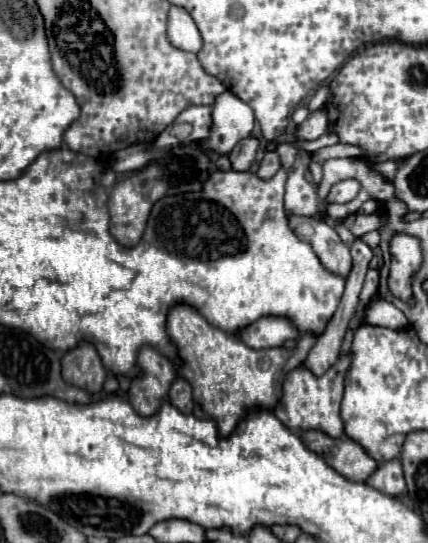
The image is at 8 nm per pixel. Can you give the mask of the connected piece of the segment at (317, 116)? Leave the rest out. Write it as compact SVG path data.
M321 109L321 111L315 111L307 117L307 121L303 121L301 125L297 125L297 135L305 141L313 141L317 137L321 137L323 133L327 133L327 113Z

